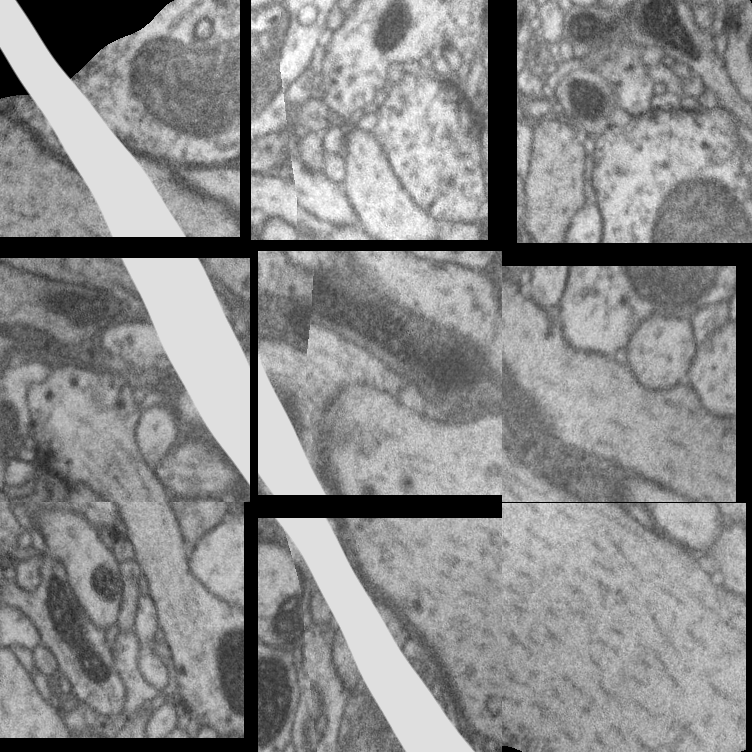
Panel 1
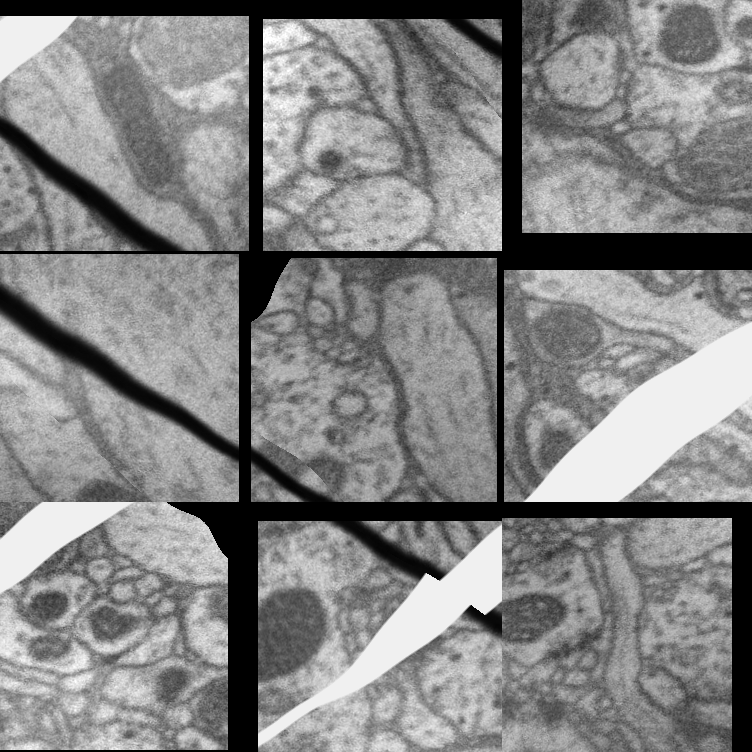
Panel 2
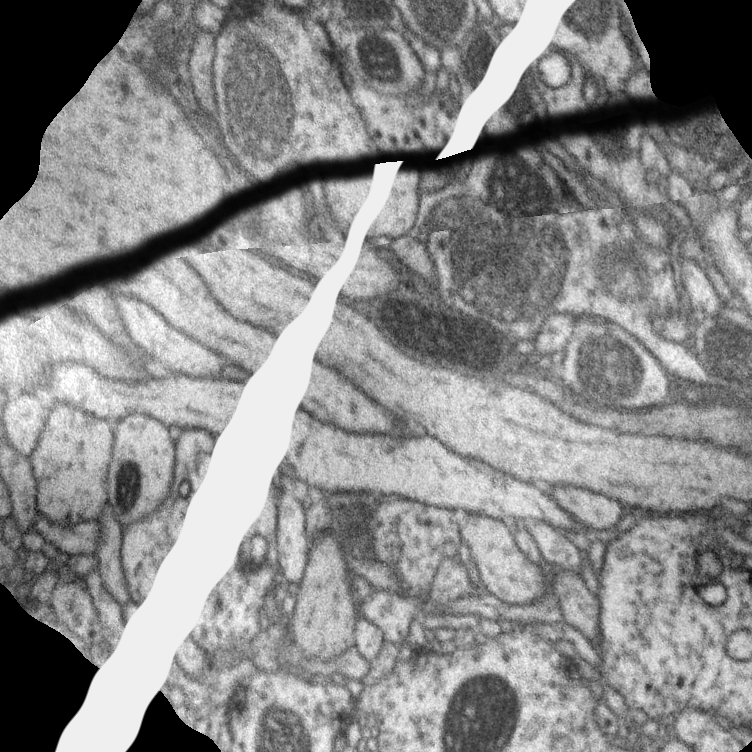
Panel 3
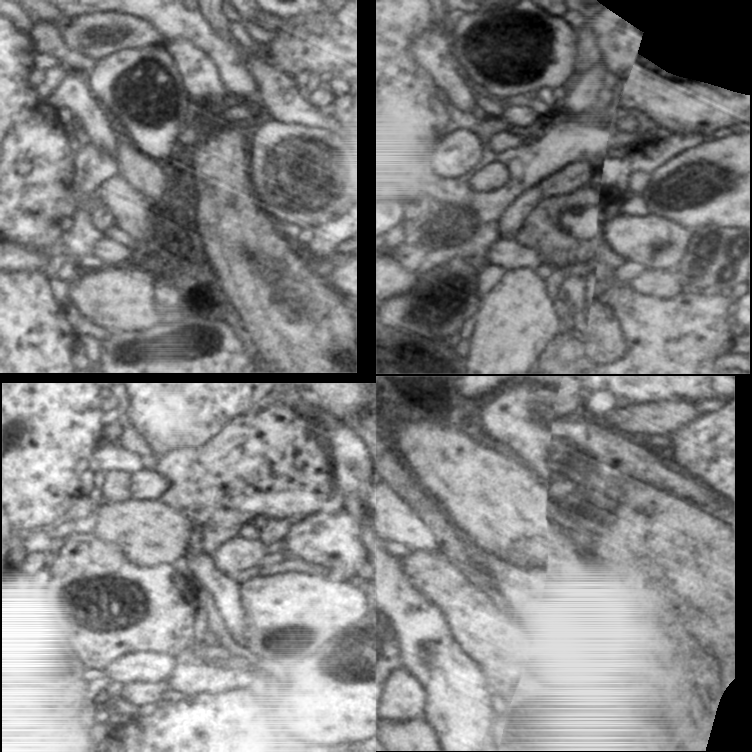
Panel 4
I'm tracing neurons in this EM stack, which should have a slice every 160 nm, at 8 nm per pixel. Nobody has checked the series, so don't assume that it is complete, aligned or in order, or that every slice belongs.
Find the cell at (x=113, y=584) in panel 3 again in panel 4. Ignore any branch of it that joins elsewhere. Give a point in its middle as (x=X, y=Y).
(x=191, y=677)

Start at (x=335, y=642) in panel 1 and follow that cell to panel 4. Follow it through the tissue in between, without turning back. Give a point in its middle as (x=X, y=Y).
(x=571, y=362)

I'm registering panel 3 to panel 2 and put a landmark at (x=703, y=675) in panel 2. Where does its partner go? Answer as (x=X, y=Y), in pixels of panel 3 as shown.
(x=123, y=571)

